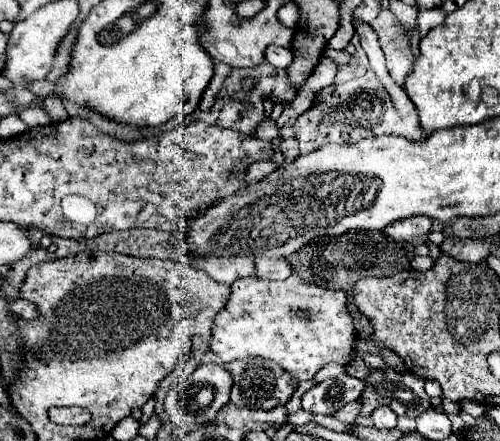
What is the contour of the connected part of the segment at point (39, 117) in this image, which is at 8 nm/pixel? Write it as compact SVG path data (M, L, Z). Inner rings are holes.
M36 107L36 109L24 109L20 111L20 119L28 125L28 127L38 127L38 125L50 125L52 117L46 109Z

